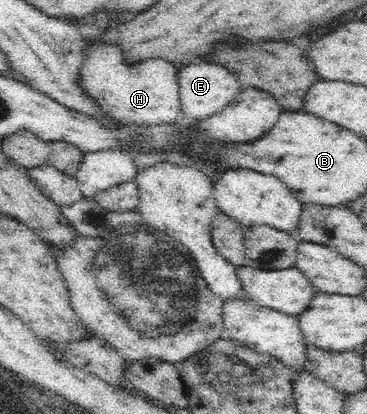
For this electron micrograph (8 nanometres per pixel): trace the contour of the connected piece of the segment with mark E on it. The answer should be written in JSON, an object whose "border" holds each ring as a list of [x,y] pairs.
{"border":[[[192,64],[188,68],[182,68],[178,74],[178,86],[182,112],[177,124],[184,127],[220,112],[228,104],[232,104],[242,90],[237,77],[225,66],[218,64]]]}

